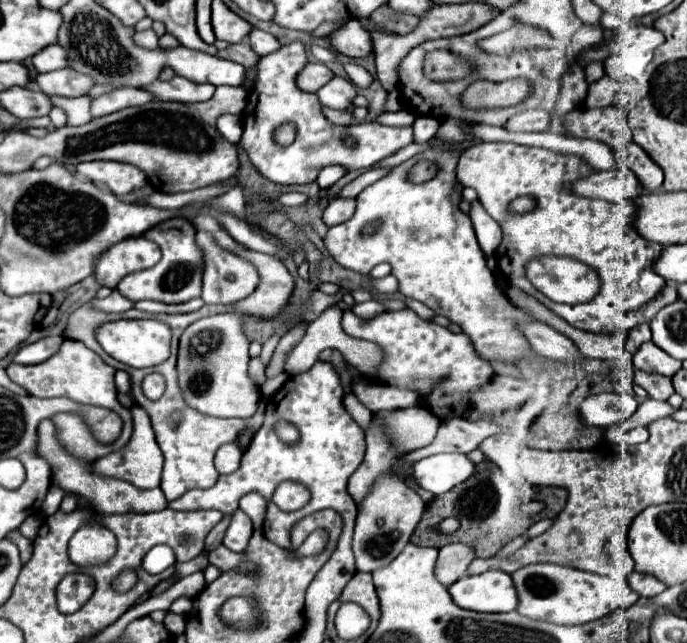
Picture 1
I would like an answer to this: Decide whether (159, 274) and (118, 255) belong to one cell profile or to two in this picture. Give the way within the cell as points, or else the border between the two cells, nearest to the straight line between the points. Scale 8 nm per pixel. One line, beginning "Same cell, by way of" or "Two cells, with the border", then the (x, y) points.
Two cells, with the border (116, 288), (126, 275), (134, 273), (134, 271), (149, 269), (160, 262), (160, 246), (150, 241), (150, 239), (141, 236)

